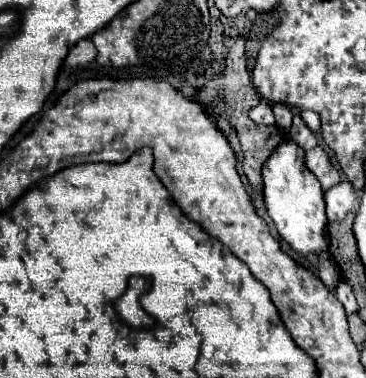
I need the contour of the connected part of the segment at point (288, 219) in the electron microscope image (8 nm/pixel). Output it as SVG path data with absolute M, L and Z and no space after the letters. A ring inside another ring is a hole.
M285 139L279 149L263 163L263 195L269 217L275 221L279 235L299 253L319 253L327 249L327 217L323 189L317 177L307 171L305 151L291 139Z

